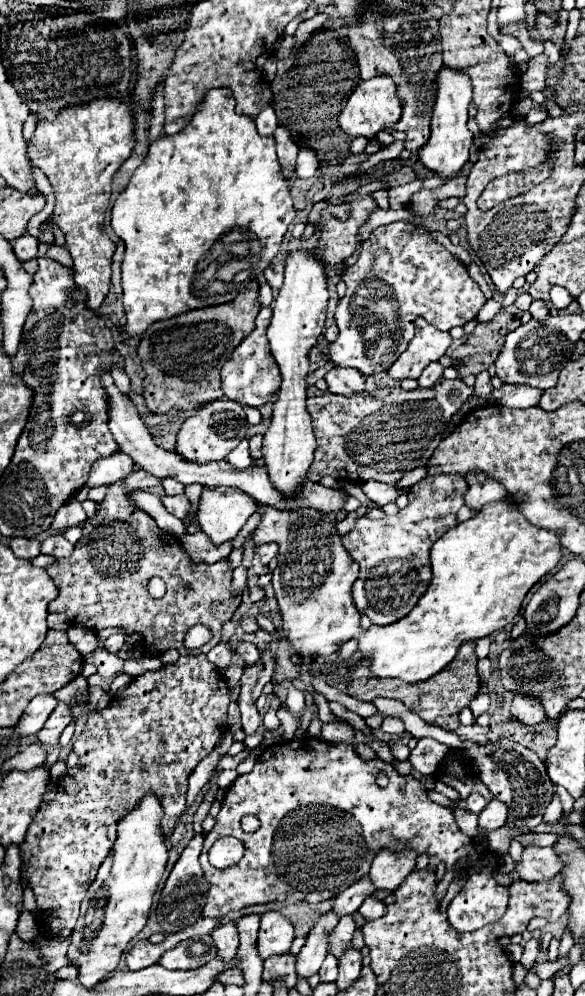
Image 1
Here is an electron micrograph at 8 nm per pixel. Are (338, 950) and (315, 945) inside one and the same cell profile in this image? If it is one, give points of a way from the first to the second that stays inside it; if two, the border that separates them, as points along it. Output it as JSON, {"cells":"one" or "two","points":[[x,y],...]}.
{"cells":"two","points":[[329,953],[327,947],[329,933],[332,932],[332,930],[336,927],[337,921],[340,921],[340,917]]}

